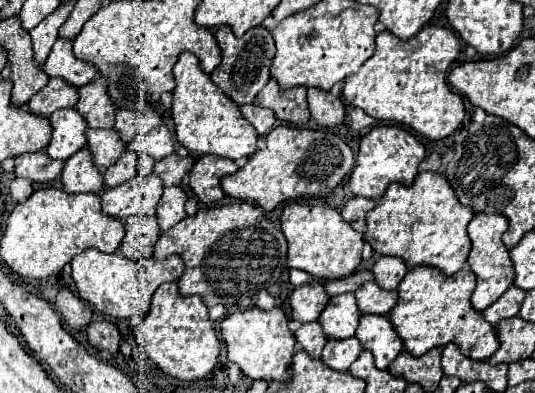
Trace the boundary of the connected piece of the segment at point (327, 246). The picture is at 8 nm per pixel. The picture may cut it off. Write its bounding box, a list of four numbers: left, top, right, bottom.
[280,202,364,280]

